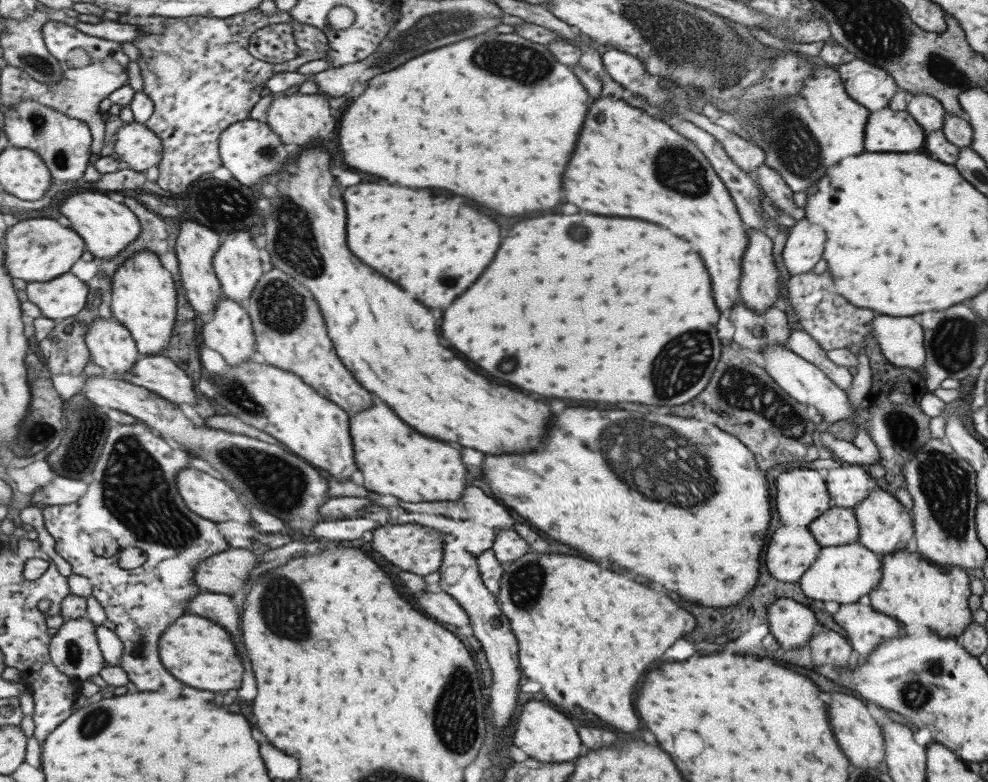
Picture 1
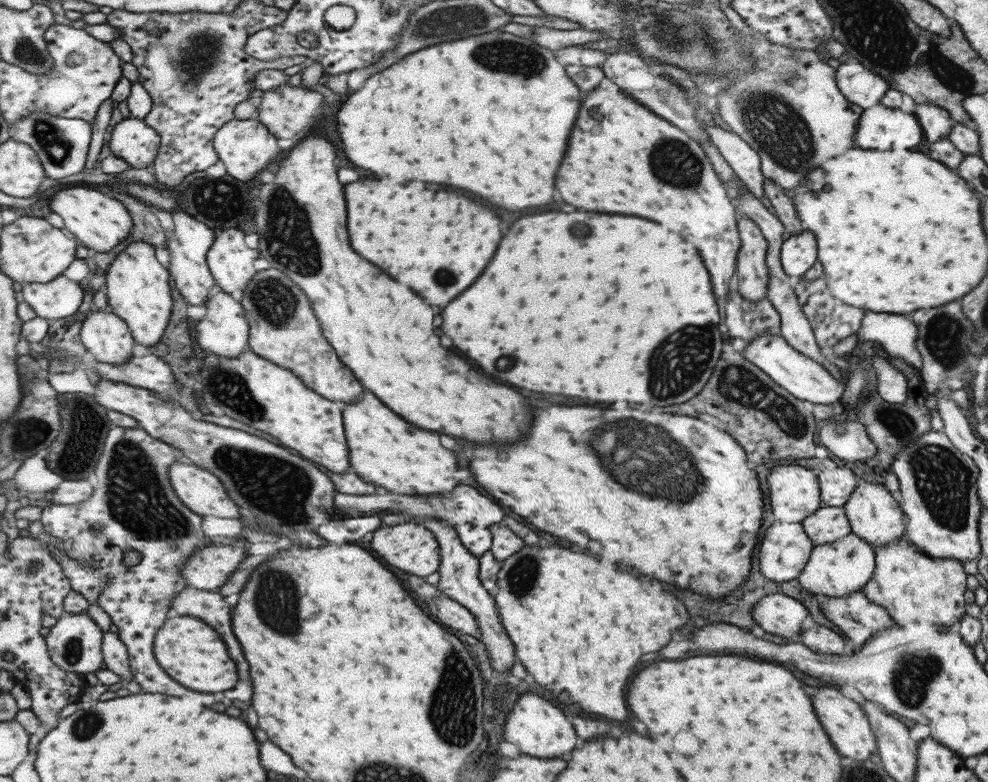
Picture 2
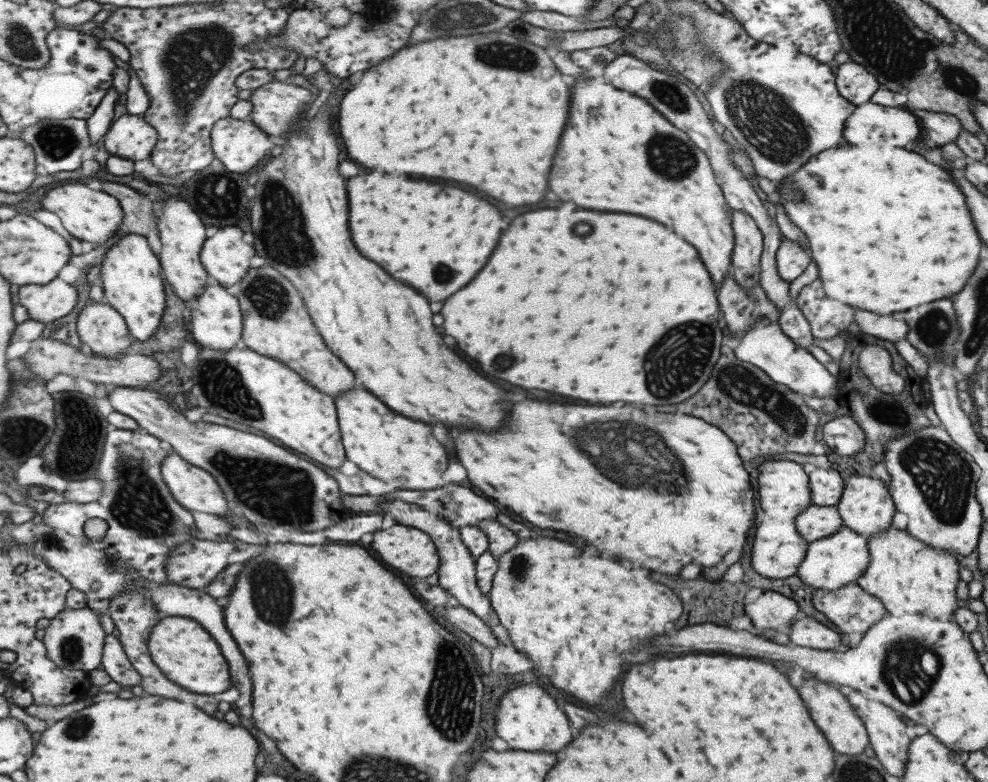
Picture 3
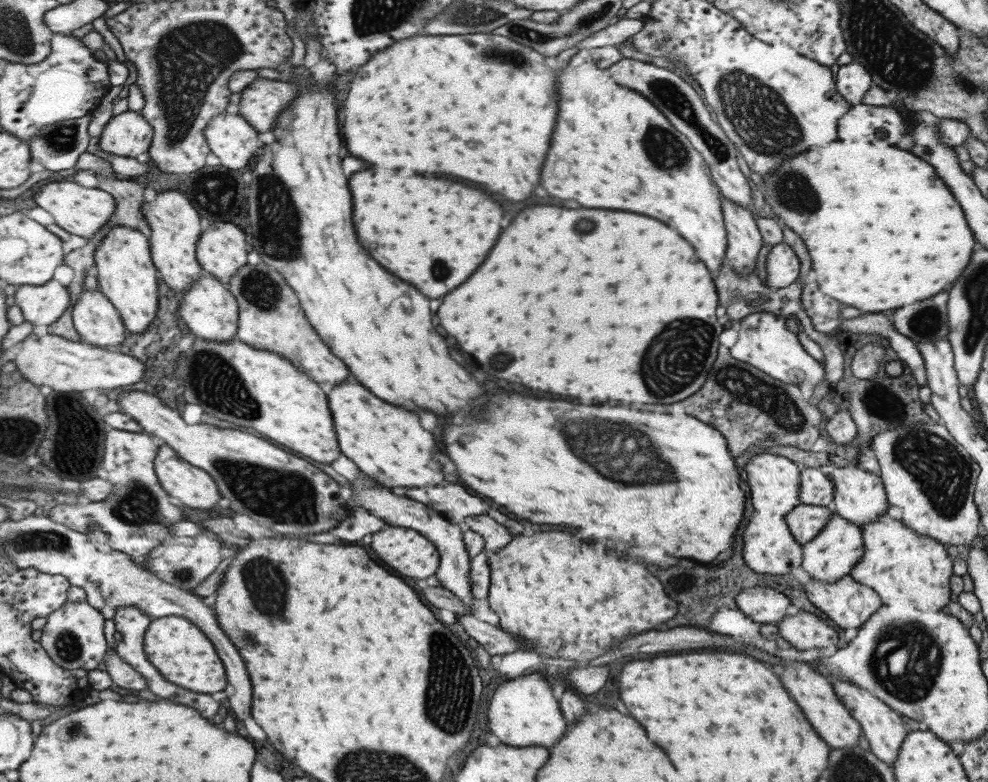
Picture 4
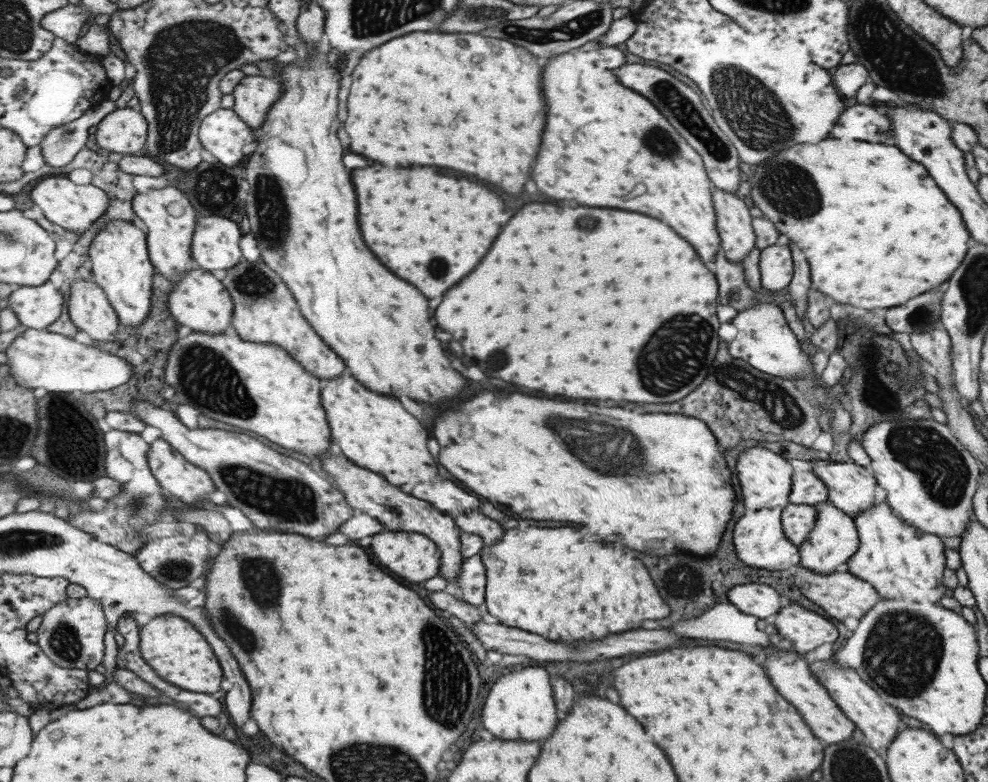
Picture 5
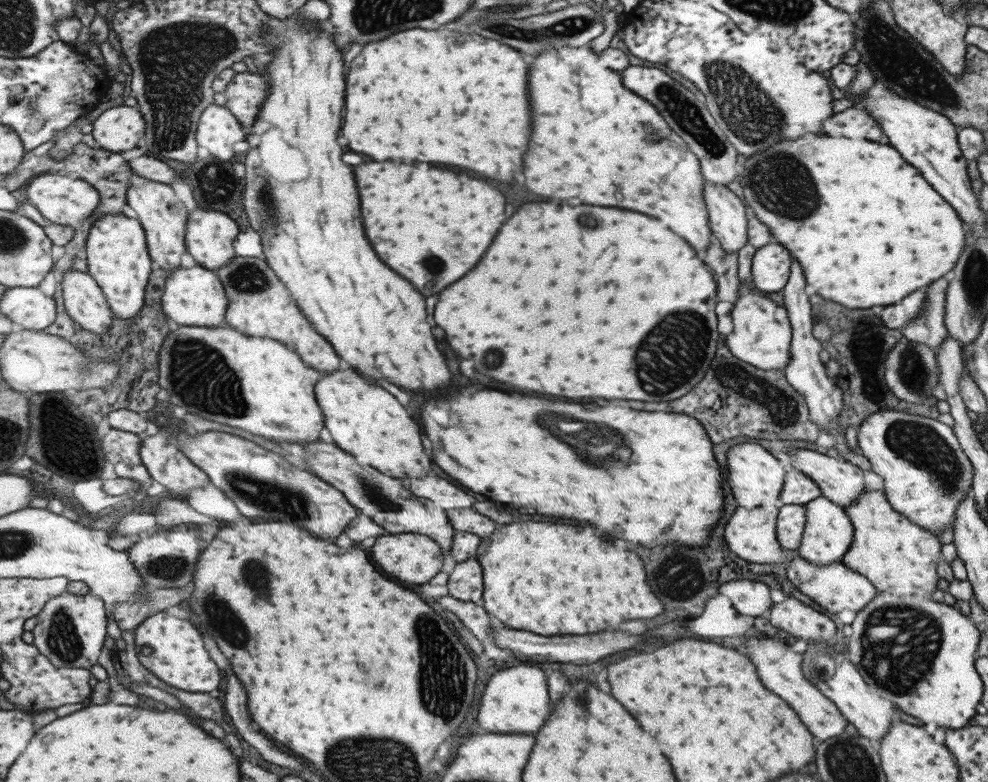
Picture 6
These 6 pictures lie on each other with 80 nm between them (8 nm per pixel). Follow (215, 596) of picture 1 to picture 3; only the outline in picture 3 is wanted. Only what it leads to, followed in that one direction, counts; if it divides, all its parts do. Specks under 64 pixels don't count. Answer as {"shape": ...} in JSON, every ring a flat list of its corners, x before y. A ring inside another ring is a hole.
{"shape":[[157,583,156,586,153,584,147,584,148,598,150,598,155,605,157,605,157,609,160,614,164,616,184,616,192,618,193,620,200,621,201,624,205,626,205,628,209,628,209,632,211,632,211,636,221,644,221,648,223,648,223,652,225,652,225,658,229,660,229,664,231,664,231,668,233,668,233,686,237,686,239,690,241,690,241,698,237,700,237,706,239,708,245,708,245,706,251,706,251,700,253,700,253,682,251,682,251,676,249,676,249,664,247,664,247,660,243,658,243,654,241,654,241,650,239,650,239,646,237,646,237,642,235,642,235,638,231,636,231,632,227,630,227,624,225,624,225,607,219,606,217,604,217,599,215,596,211,596,206,589,192,589,189,587,183,587,182,585,176,585,175,583]]}

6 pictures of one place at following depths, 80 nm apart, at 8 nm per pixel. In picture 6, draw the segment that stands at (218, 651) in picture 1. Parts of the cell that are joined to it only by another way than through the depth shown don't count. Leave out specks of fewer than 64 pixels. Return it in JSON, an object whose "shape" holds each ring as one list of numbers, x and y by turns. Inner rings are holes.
{"shape":[[159,611,157,614,147,617,136,628,135,633,136,645,139,648,140,646,155,648,155,652,151,656,143,656,140,653,141,662,167,684,181,688,181,690,189,690,189,692,213,692,223,682,221,670,215,664,215,660,209,656,201,632,189,620]]}

